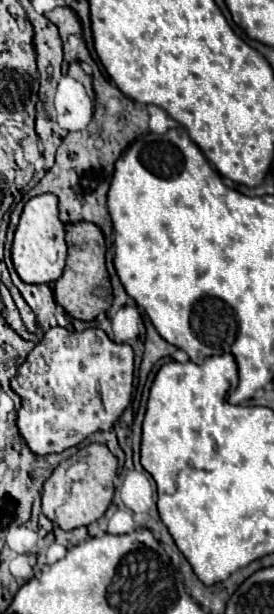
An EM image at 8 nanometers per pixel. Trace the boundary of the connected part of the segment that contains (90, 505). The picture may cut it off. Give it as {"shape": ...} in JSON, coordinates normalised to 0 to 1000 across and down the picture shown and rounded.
{"shape":[[[328,723],[219,752],[161,785],[153,837],[226,863],[270,863],[350,850],[409,818],[431,749],[380,723]]]}

